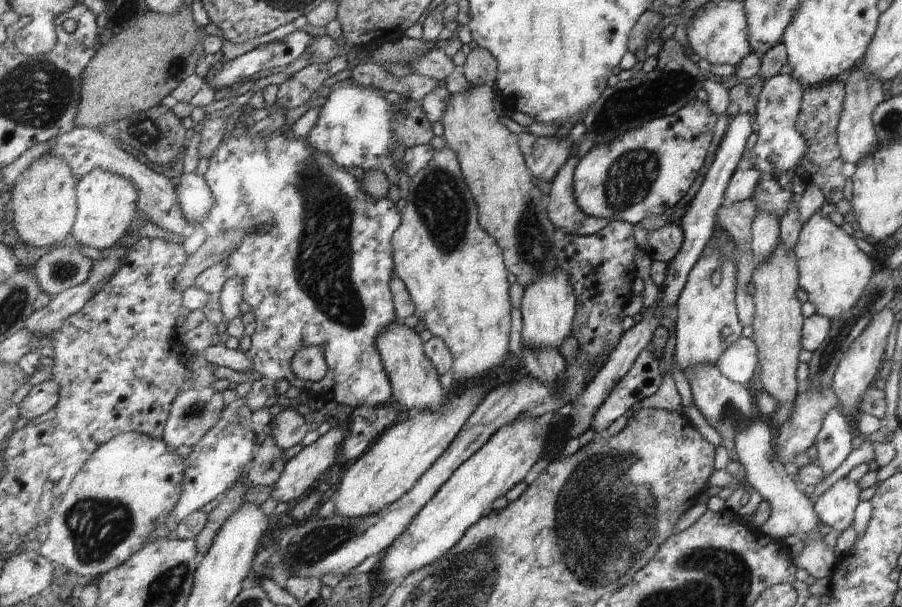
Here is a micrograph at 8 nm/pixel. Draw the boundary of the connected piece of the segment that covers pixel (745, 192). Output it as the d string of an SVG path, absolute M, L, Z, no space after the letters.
M743 152L725 187L723 200L729 202L731 206L744 198L751 197L759 177L760 172L752 165L749 152Z

